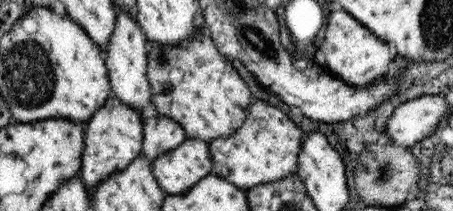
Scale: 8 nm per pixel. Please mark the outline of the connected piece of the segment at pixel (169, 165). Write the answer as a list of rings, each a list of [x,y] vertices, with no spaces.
[[[186,138],[175,150],[152,162],[152,171],[167,195],[187,194],[202,178],[211,175],[212,158],[208,143]]]

